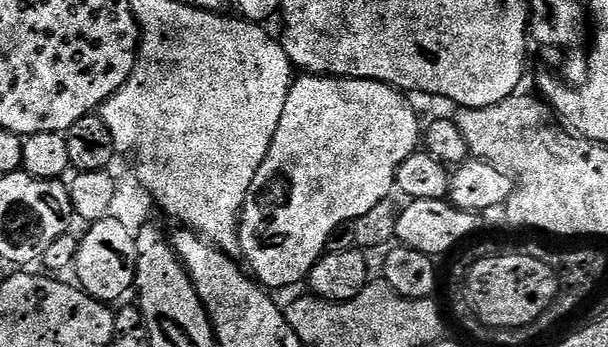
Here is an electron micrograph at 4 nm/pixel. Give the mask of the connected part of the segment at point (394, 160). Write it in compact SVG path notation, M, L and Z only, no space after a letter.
M300 75L293 80L290 91L286 95L286 107L282 107L282 119L278 123L278 131L270 143L270 151L266 155L262 167L258 167L258 175L256 176L257 182L262 186L278 180L281 173L292 184L292 190L288 193L288 205L255 205L255 200L249 199L244 203L242 220L238 225L238 230L240 229L240 245L244 248L245 259L248 260L249 266L247 265L247 268L251 270L255 280L265 290L284 289L287 285L296 285L299 281L303 282L308 274L312 272L312 268L320 262L320 258L324 256L332 238L340 229L340 225L346 224L347 221L358 220L362 215L366 215L366 211L370 211L370 207L378 207L378 203L389 200L393 196L392 193L396 189L398 167L402 167L402 163L406 163L409 155L417 152L419 145L416 144L419 141L421 144L422 141L422 121L420 125L420 117L416 114L415 107L407 99L409 100L401 90L395 89L392 85L387 85L381 81L362 79L361 77Z

